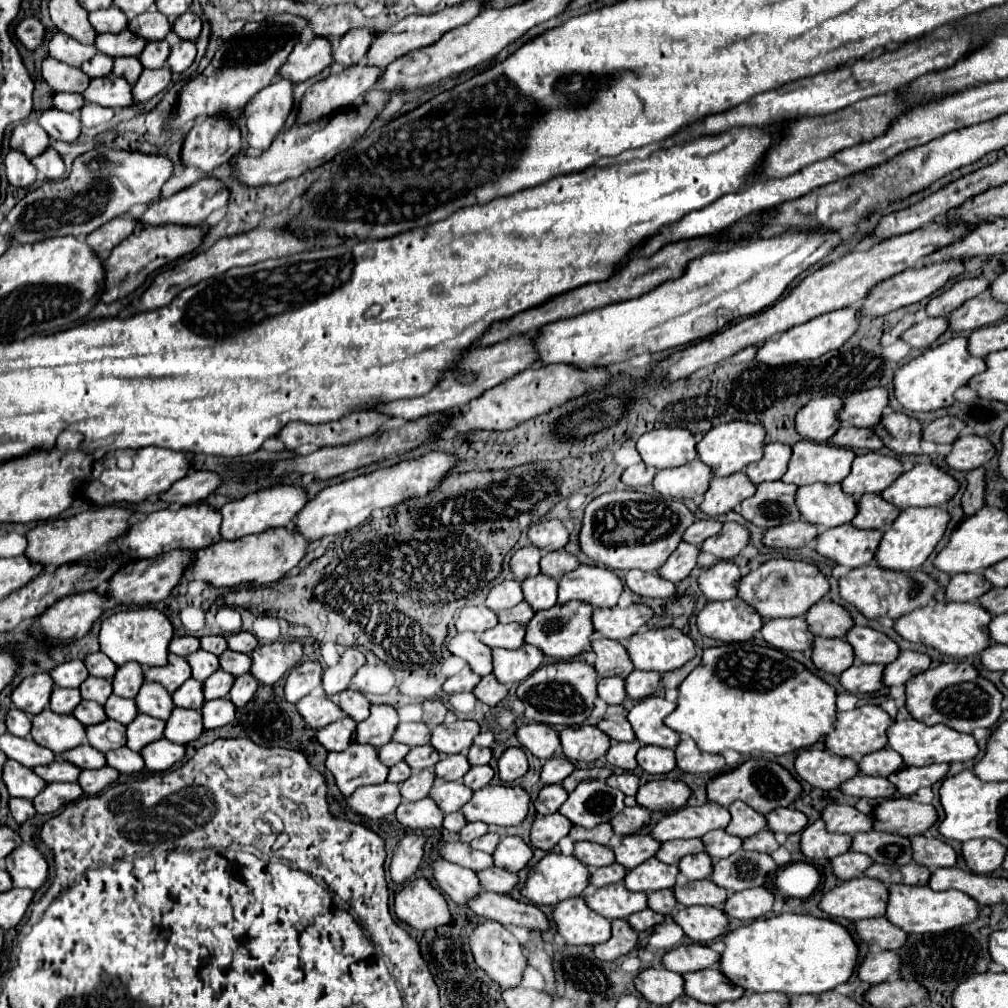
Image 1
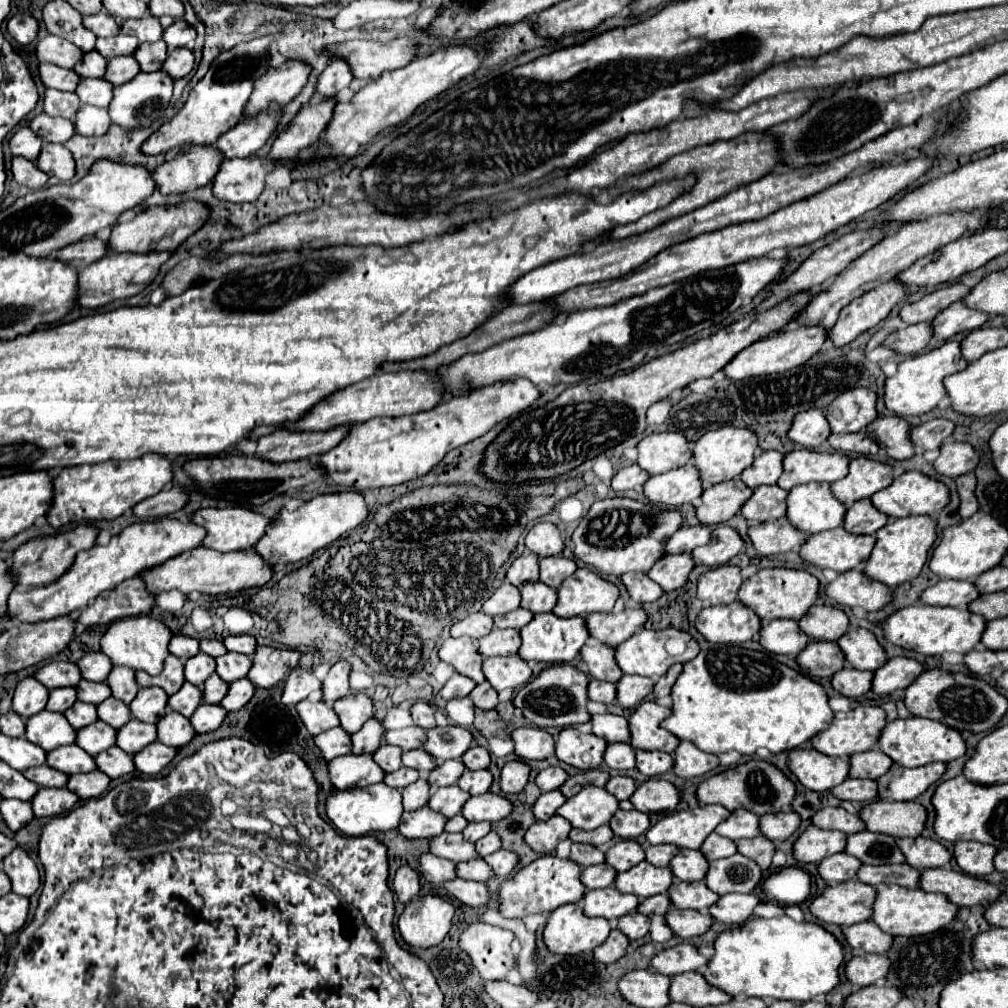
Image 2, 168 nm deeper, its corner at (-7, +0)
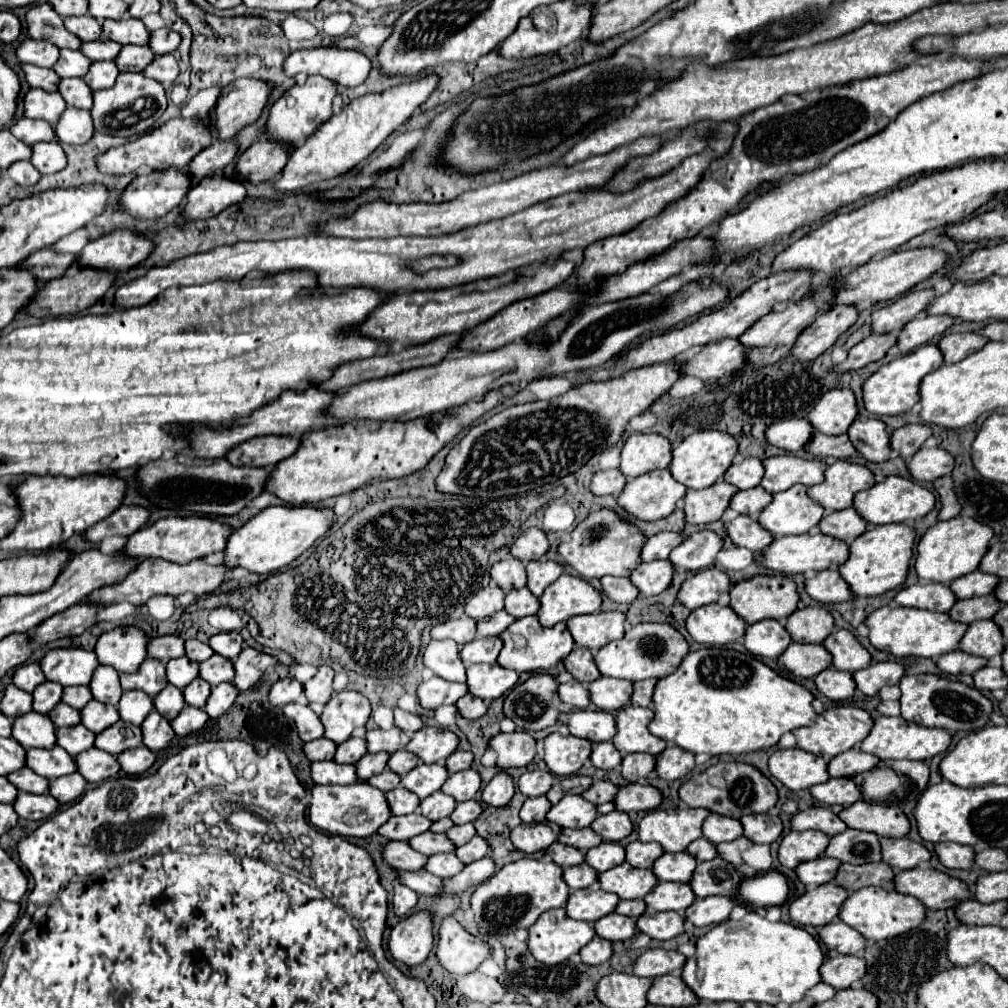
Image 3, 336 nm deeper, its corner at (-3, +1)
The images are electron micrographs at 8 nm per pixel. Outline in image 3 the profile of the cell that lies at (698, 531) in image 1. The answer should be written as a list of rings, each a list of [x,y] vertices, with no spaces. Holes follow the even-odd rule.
[[[660,532],[646,540],[640,552],[640,562],[652,562],[652,560],[666,560],[670,554],[670,548],[678,546],[684,538],[676,532]]]

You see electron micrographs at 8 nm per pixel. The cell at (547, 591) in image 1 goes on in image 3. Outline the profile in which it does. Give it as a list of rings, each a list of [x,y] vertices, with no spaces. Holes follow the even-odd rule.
[[[514,588],[504,598],[504,610],[510,616],[514,616],[516,620],[536,614],[538,612],[538,598],[534,598],[534,594],[528,588],[520,588],[520,590]]]

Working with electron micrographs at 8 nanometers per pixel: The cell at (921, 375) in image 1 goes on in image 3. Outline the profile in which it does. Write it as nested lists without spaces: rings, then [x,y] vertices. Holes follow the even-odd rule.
[[[926,344],[916,348],[914,352],[894,358],[892,362],[884,364],[878,372],[874,372],[868,380],[864,380],[862,384],[862,400],[864,400],[864,408],[870,414],[876,416],[892,416],[892,414],[902,414],[904,410],[912,408],[918,402],[918,386],[920,380],[934,372],[936,368],[940,368],[942,364],[942,352],[938,350],[936,344]]]

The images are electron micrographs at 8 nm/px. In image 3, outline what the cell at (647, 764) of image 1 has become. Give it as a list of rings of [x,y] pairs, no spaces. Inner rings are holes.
[[[626,754],[622,758],[622,778],[628,782],[640,782],[654,770],[654,756],[650,754]]]

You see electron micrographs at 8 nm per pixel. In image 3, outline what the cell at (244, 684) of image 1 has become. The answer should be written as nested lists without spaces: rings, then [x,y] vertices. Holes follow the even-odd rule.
[[[230,682],[220,684],[220,686],[212,688],[212,694],[210,694],[208,702],[206,702],[204,712],[206,712],[210,718],[216,720],[216,718],[220,718],[220,716],[234,704],[236,696],[238,696],[238,690],[234,690],[234,686],[232,686]]]

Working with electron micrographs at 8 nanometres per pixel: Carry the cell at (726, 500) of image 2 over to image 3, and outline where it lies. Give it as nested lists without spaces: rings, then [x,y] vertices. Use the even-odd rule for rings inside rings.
[[[718,480],[718,484],[712,484],[704,490],[688,490],[684,496],[686,502],[686,522],[688,524],[710,524],[714,520],[722,518],[722,512],[728,508],[730,498],[738,490],[734,486],[724,484],[724,480]]]

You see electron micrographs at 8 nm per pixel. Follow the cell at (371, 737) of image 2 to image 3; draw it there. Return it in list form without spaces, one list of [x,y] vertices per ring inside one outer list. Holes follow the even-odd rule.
[[[350,738],[338,746],[334,760],[338,764],[356,764],[364,756],[364,752],[366,752],[366,740],[364,738]]]

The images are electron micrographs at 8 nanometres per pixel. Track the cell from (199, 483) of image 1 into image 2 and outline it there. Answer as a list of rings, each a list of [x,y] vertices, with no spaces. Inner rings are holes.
[[[172,487],[138,503],[134,507],[134,515],[140,519],[148,519],[148,517],[156,519],[156,517],[164,517],[180,511],[186,503],[188,503],[188,491],[182,487]]]

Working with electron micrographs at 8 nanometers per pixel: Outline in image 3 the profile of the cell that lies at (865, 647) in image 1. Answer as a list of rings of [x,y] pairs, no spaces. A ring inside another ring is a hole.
[[[836,630],[832,632],[822,646],[832,654],[832,668],[856,672],[870,664],[870,654],[862,648],[862,644],[848,632]]]

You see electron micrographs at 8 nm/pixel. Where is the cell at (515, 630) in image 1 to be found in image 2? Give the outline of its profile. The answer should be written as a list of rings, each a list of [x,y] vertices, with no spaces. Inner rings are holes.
[[[494,629],[486,637],[478,639],[478,651],[484,657],[492,655],[514,655],[518,653],[522,641],[518,629]]]

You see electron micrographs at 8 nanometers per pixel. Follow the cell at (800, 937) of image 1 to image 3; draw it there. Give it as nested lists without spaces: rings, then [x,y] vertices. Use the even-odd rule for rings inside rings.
[[[748,912],[742,920],[726,920],[714,926],[696,942],[696,954],[686,960],[682,968],[682,982],[700,998],[708,1002],[732,1000],[732,1002],[758,1002],[758,1004],[794,1004],[804,998],[804,992],[820,982],[818,968],[822,966],[824,952],[820,944],[804,930],[786,922],[770,922],[756,912]]]

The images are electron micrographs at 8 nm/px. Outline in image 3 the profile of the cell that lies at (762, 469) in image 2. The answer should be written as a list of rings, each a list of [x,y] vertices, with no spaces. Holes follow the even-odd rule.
[[[746,458],[742,464],[738,466],[730,466],[724,474],[724,480],[732,486],[736,486],[738,490],[748,490],[760,484],[762,480],[762,462],[758,458]]]

